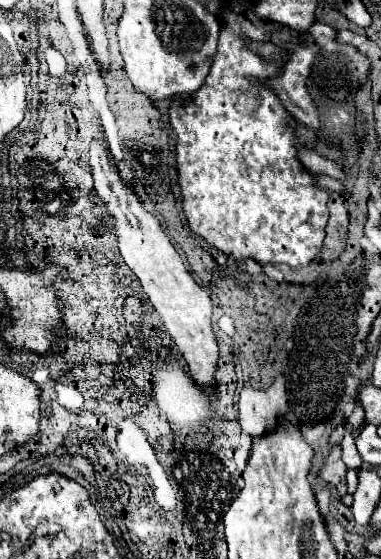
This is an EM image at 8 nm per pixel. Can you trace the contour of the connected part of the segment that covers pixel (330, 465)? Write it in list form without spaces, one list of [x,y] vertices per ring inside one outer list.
[[[333,444],[327,460],[325,460],[325,466],[321,470],[321,478],[325,482],[329,482],[331,486],[335,486],[339,490],[341,496],[347,494],[347,482],[345,482],[345,472],[347,472],[347,466],[345,462],[341,460],[341,444]]]

